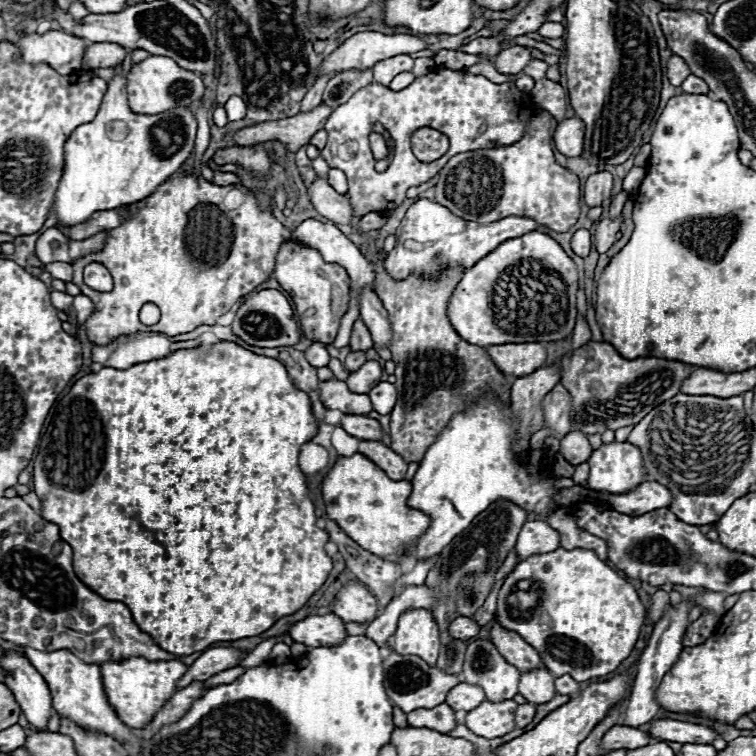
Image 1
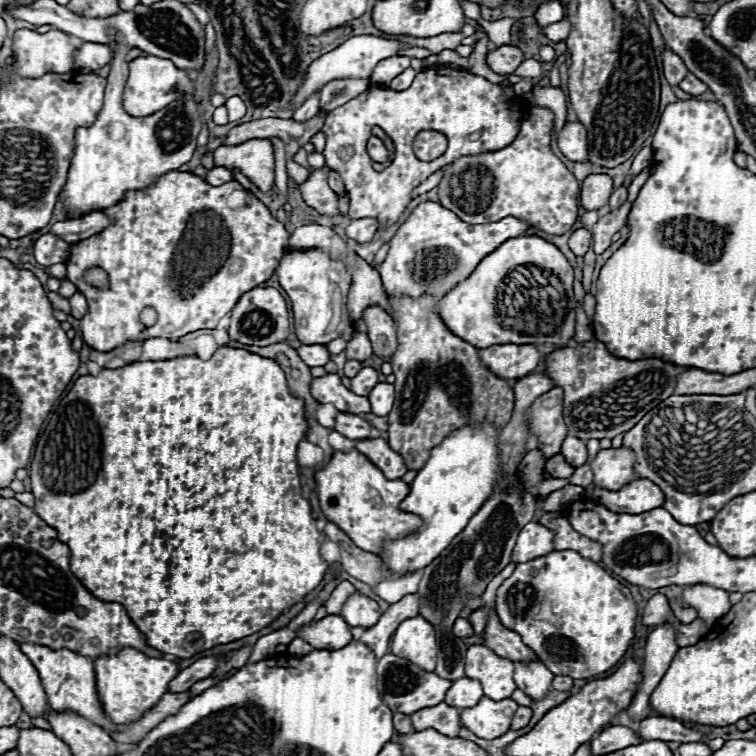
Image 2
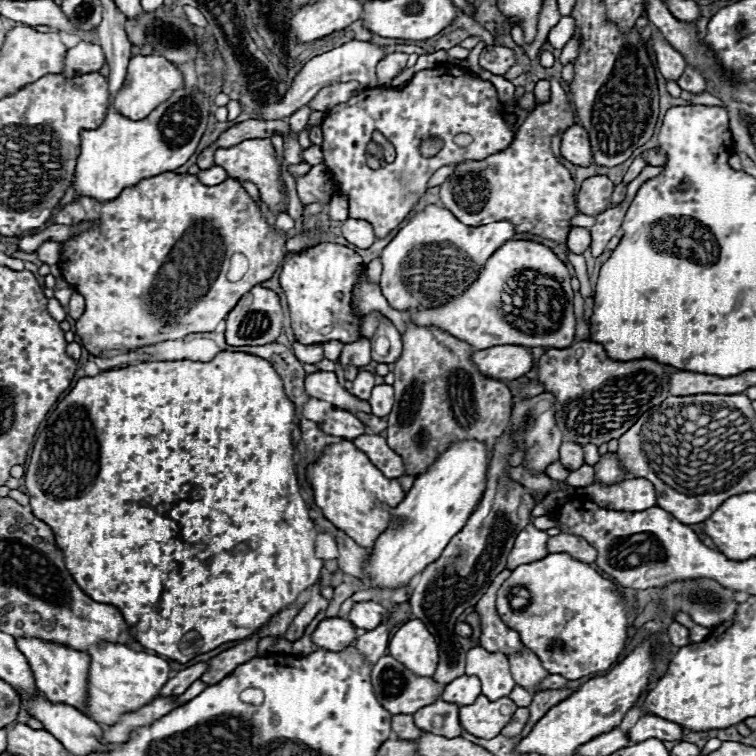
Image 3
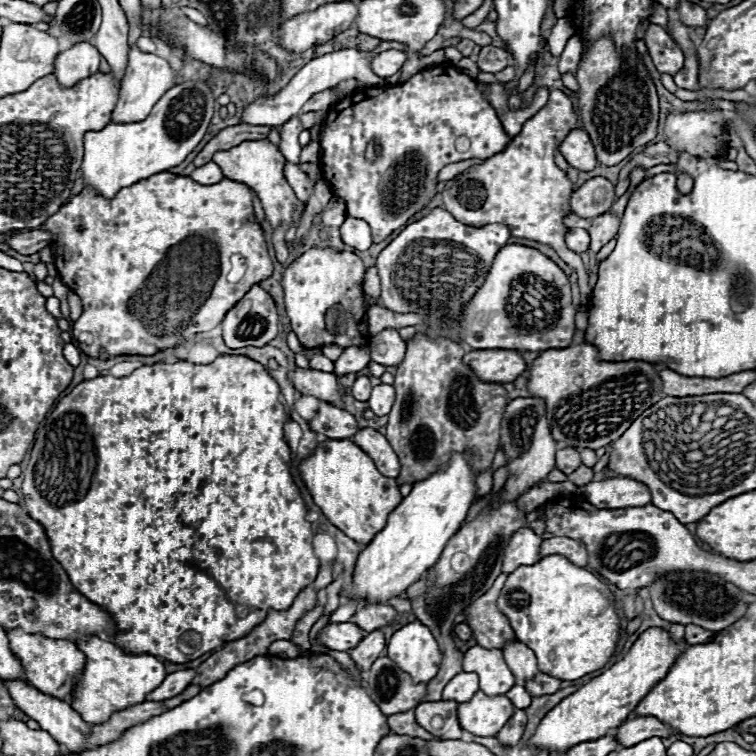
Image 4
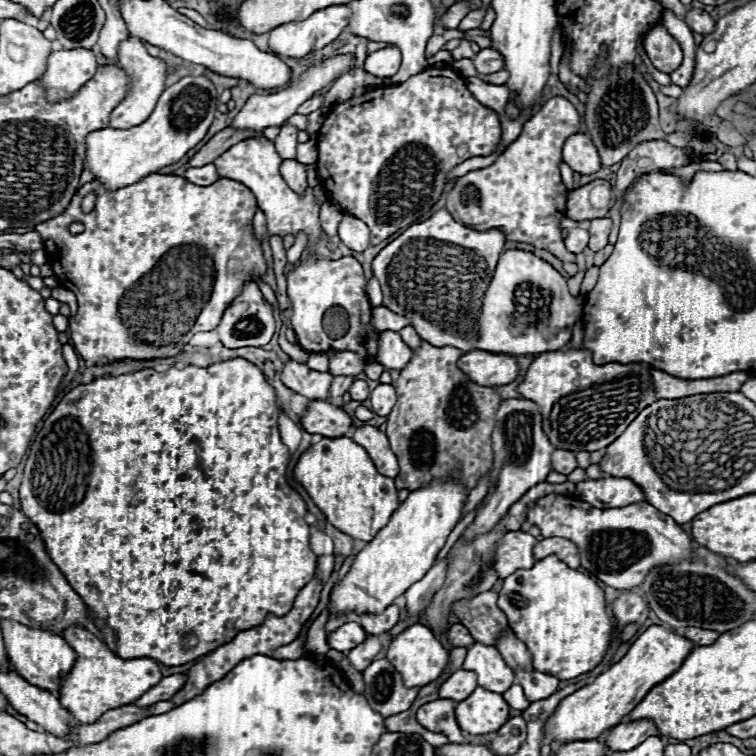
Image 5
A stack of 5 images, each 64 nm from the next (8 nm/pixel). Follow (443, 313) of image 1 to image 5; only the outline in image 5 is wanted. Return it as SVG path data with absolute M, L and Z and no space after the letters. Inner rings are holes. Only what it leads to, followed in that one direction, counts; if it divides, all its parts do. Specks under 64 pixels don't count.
M420 340L420 348L412 350L410 362L406 364L404 370L400 370L400 378L396 380L398 400L392 412L388 414L388 426L386 426L386 436L400 464L400 474L396 476L398 490L422 488L434 478L450 476L450 470L454 472L458 466L460 466L460 472L456 476L460 478L460 482L466 488L474 488L476 482L484 476L484 472L488 472L492 466L492 436L490 434L492 434L492 426L496 418L496 406L500 406L502 398L496 392L496 388L480 386L472 382L456 366L462 354L464 352L456 350L454 346L432 346Z

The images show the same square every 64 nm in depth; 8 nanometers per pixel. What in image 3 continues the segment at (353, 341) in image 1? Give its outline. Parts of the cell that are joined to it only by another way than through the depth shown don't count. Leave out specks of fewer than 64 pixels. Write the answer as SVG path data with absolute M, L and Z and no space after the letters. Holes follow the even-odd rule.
M358 338L356 342L350 342L344 346L340 354L342 366L366 366L370 362L370 340L368 338Z

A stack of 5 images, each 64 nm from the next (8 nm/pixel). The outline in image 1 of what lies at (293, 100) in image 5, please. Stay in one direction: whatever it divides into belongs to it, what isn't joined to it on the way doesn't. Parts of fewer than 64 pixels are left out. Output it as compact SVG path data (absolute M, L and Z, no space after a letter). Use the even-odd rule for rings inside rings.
M360 32L360 34L354 34L352 38L348 38L340 48L336 48L330 56L324 58L324 62L320 64L318 68L318 74L338 74L338 72L344 72L344 70L366 70L366 68L372 68L376 62L380 60L386 60L386 58L392 58L392 56L398 56L398 54L414 54L414 52L420 52L420 50L426 50L428 44L416 36L416 34L382 34L382 32Z

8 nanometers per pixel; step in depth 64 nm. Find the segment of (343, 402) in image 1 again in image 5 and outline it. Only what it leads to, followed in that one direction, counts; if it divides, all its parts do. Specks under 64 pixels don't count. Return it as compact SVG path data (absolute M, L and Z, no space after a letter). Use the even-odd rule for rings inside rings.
M288 360L282 368L282 382L310 400L328 400L332 378L334 376L330 372L310 370L306 364L298 364L294 360Z

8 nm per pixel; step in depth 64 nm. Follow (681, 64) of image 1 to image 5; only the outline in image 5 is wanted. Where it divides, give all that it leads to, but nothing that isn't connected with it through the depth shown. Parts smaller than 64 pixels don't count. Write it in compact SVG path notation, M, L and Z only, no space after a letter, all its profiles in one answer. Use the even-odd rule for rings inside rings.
M654 26L652 30L648 30L648 34L644 34L644 48L648 58L652 60L652 64L670 74L672 70L676 70L682 62L682 48L678 46L678 42L666 32L664 26Z

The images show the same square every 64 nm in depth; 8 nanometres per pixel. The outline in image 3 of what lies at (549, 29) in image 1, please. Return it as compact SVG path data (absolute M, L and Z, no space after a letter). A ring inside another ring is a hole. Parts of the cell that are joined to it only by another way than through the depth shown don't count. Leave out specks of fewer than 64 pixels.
M570 16L560 18L560 22L548 32L548 42L554 48L564 48L564 44L574 36L574 20Z

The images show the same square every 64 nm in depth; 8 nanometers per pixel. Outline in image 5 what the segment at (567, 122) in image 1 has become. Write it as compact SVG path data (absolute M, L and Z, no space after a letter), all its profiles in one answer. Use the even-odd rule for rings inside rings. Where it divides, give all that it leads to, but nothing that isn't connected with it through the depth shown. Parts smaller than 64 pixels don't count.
M572 134L562 148L562 158L564 162L580 174L592 174L600 170L600 158L596 152L596 146L592 144L588 134Z

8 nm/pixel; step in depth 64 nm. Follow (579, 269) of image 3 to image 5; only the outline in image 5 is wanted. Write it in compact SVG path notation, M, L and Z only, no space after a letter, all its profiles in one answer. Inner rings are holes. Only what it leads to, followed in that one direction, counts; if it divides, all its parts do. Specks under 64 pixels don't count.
M554 96L540 112L536 112L522 128L520 136L486 168L472 170L458 178L446 194L446 210L456 222L488 230L500 228L508 240L528 242L536 248L546 248L564 262L576 262L576 254L568 252L562 238L560 220L566 214L568 188L560 178L558 162L562 160L562 146L570 134L576 134L580 114L564 98Z

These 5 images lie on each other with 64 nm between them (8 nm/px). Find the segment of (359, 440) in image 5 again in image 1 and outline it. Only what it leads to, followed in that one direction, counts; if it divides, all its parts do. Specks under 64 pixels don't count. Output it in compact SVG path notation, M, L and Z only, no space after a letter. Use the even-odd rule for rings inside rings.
M360 442L358 452L364 454L368 460L372 460L378 468L382 468L392 480L404 480L406 476L406 468L408 464L388 446L384 446L382 442Z

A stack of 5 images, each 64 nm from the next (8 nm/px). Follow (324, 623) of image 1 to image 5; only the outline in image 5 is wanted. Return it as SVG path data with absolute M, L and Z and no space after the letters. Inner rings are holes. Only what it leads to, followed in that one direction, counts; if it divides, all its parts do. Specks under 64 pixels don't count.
M348 622L328 634L328 646L346 654L348 650L352 650L352 646L364 642L364 638L368 638L368 634L362 630L362 626L356 622Z

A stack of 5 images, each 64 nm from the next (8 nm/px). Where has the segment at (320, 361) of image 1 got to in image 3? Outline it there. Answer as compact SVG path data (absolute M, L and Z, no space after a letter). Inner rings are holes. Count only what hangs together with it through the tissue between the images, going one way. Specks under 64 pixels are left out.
M294 342L294 354L304 364L316 364L316 362L320 362L324 358L324 350L322 350L320 344L306 346L306 344L300 344L300 342Z

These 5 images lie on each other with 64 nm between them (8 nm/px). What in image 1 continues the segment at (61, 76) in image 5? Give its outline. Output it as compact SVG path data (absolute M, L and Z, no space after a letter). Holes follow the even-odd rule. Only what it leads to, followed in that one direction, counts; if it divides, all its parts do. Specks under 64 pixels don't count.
M92 44L86 48L84 62L90 68L116 68L124 62L128 50L120 44Z

